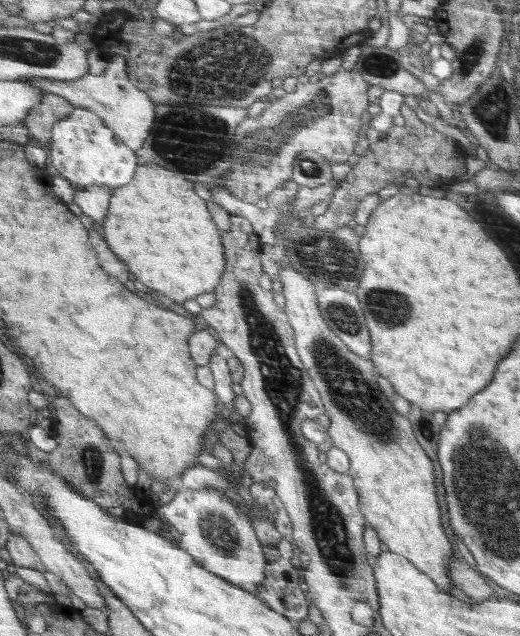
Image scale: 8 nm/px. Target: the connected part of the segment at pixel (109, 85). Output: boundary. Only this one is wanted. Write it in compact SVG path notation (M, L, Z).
M119 56L110 61L109 67L101 74L87 74L78 80L65 81L56 79L28 78L34 86L42 86L47 92L67 98L76 107L95 111L116 131L132 150L142 148L150 128L155 121L155 103L143 90L136 88L127 73L127 60Z

